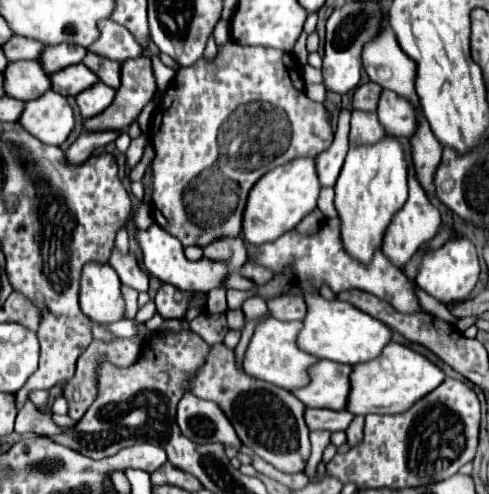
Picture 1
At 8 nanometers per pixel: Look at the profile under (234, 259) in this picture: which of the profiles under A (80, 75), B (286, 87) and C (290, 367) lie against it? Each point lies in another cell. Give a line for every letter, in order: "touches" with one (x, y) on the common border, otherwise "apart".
A: apart
B: touches (222, 238)
C: apart

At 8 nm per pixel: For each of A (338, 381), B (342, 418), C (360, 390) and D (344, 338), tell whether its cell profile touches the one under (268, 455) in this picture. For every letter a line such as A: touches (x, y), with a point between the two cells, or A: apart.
A: touches (299, 399)
B: touches (305, 420)
C: apart
D: apart

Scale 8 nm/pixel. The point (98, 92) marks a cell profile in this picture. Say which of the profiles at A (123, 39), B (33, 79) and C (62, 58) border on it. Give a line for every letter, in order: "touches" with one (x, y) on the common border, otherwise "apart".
A: apart
B: apart
C: apart

